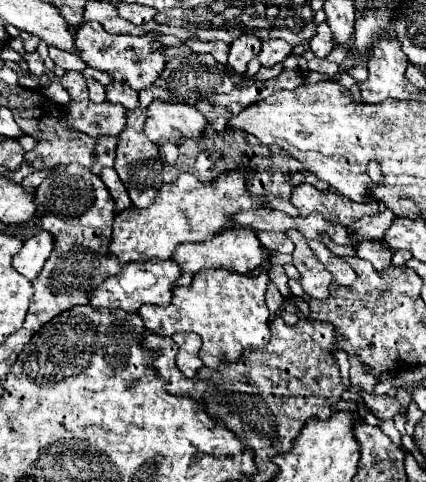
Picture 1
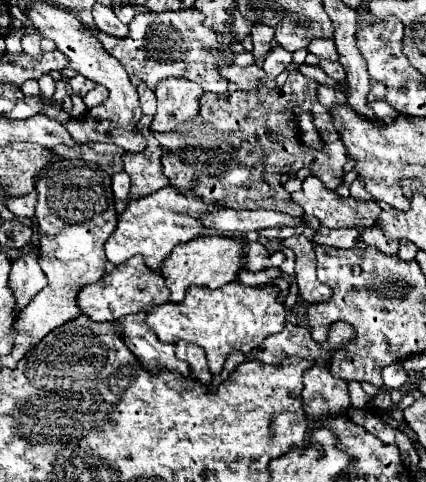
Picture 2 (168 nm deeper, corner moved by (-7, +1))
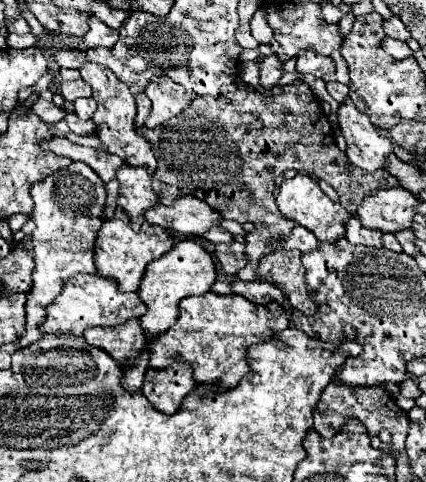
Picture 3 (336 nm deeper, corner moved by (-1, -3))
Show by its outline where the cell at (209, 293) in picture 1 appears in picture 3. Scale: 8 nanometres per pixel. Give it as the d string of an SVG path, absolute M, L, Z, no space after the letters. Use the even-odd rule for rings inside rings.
M212 292L190 296L180 302L178 322L150 344L150 368L162 370L176 360L184 360L192 364L192 376L198 384L220 382L220 390L230 390L248 372L248 348L286 326L288 318L278 302L252 304L238 294L216 296Z

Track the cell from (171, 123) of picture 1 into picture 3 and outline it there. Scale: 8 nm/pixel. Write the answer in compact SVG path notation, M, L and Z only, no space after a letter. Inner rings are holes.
M156 76L150 80L144 92L152 100L152 112L146 120L148 128L160 126L162 122L180 114L192 102L192 98L186 96L186 90L168 76Z

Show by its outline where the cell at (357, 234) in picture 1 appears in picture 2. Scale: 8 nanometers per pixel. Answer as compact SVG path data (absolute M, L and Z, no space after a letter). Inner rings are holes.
M320 228L314 236L316 244L324 244L324 246L334 246L334 248L352 248L352 244L356 244L360 240L360 228L336 228L336 230L328 230L328 228Z

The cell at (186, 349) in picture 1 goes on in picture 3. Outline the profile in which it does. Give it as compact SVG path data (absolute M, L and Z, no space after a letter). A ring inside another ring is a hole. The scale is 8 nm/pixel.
M174 362L170 368L154 370L150 368L144 378L142 394L150 404L164 414L178 412L182 400L194 390L196 382L192 378L192 368L186 362Z

